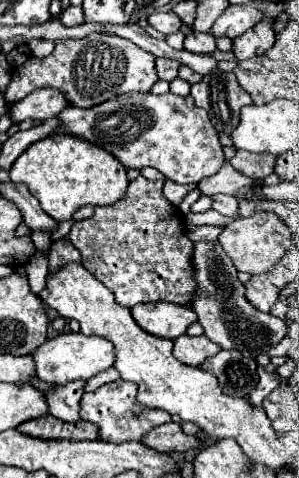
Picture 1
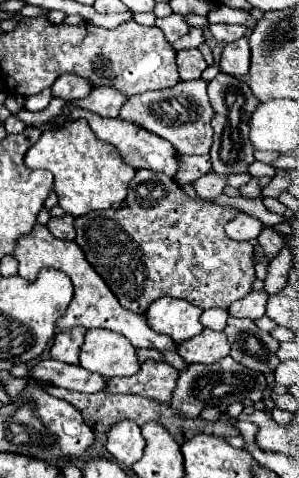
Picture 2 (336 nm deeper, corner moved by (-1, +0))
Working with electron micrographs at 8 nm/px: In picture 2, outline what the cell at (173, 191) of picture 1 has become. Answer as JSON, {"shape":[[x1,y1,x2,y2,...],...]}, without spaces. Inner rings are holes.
{"shape":[[207,173,201,179,197,179,193,185,195,185,195,193,199,197,215,199,215,197,223,195,223,189,227,187,227,177,225,175,217,175,217,173]]}

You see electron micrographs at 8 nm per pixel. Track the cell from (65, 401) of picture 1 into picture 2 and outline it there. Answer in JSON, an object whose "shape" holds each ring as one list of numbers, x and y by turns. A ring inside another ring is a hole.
{"shape":[[83,327,59,331,55,335,55,343,51,347,51,357,59,359,63,363,79,365,79,349,81,349,81,341,83,341,85,333,87,333,87,329,83,329]]}

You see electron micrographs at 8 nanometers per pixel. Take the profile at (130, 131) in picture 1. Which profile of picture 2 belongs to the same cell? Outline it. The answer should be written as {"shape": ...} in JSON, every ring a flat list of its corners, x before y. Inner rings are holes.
{"shape":[[203,79,179,81,175,87,165,91,149,91,133,95,121,107,121,119,143,125,147,131,171,141,171,145,183,155,207,155,213,143,213,107,207,97,207,83]]}

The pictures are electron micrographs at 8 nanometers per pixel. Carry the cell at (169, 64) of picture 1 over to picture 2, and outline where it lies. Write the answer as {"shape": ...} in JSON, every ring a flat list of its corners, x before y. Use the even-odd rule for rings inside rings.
{"shape":[[191,27,187,35,183,35,177,43,173,43,173,47,175,47,177,51,181,51,181,49,199,47,203,41,205,41,205,37,203,37,203,29,201,29,201,27]]}

